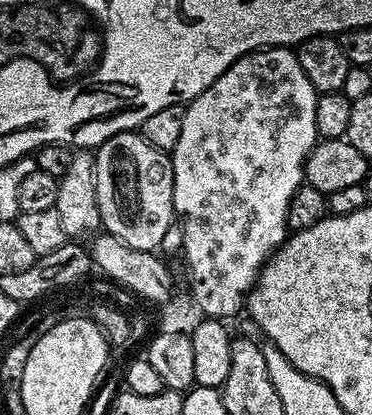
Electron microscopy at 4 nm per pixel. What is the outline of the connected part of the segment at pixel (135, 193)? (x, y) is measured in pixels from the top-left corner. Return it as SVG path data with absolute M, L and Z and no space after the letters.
M121 131L97 147L94 164L102 227L132 249L157 252L168 227L176 221L173 158L156 145L148 145L138 131Z

